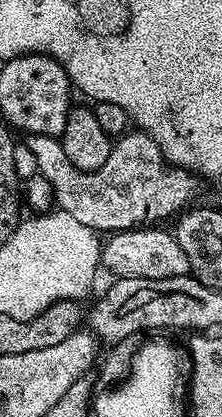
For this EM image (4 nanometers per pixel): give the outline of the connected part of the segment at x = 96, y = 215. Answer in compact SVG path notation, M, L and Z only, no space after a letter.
M137 129L127 130L113 144L108 161L94 172L76 169L68 161L58 137L32 135L24 146L32 149L38 174L51 183L57 210L75 216L81 224L99 233L129 231L139 225L157 224L162 221L158 219L172 214L175 216L191 202L189 199L197 193L200 184L199 176L167 163L154 138Z

